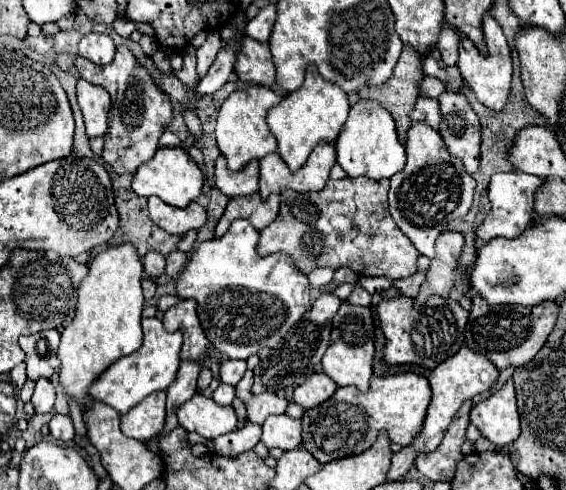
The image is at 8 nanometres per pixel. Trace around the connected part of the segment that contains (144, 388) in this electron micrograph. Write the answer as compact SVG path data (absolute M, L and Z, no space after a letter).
M144 318L142 330L144 330L142 346L130 356L122 356L120 360L112 362L112 366L108 366L108 370L100 374L98 380L88 390L92 398L110 404L120 414L126 414L132 406L136 406L148 394L156 390L166 390L174 382L180 366L180 348L182 348L180 332L174 332L174 334L166 332L158 318Z

